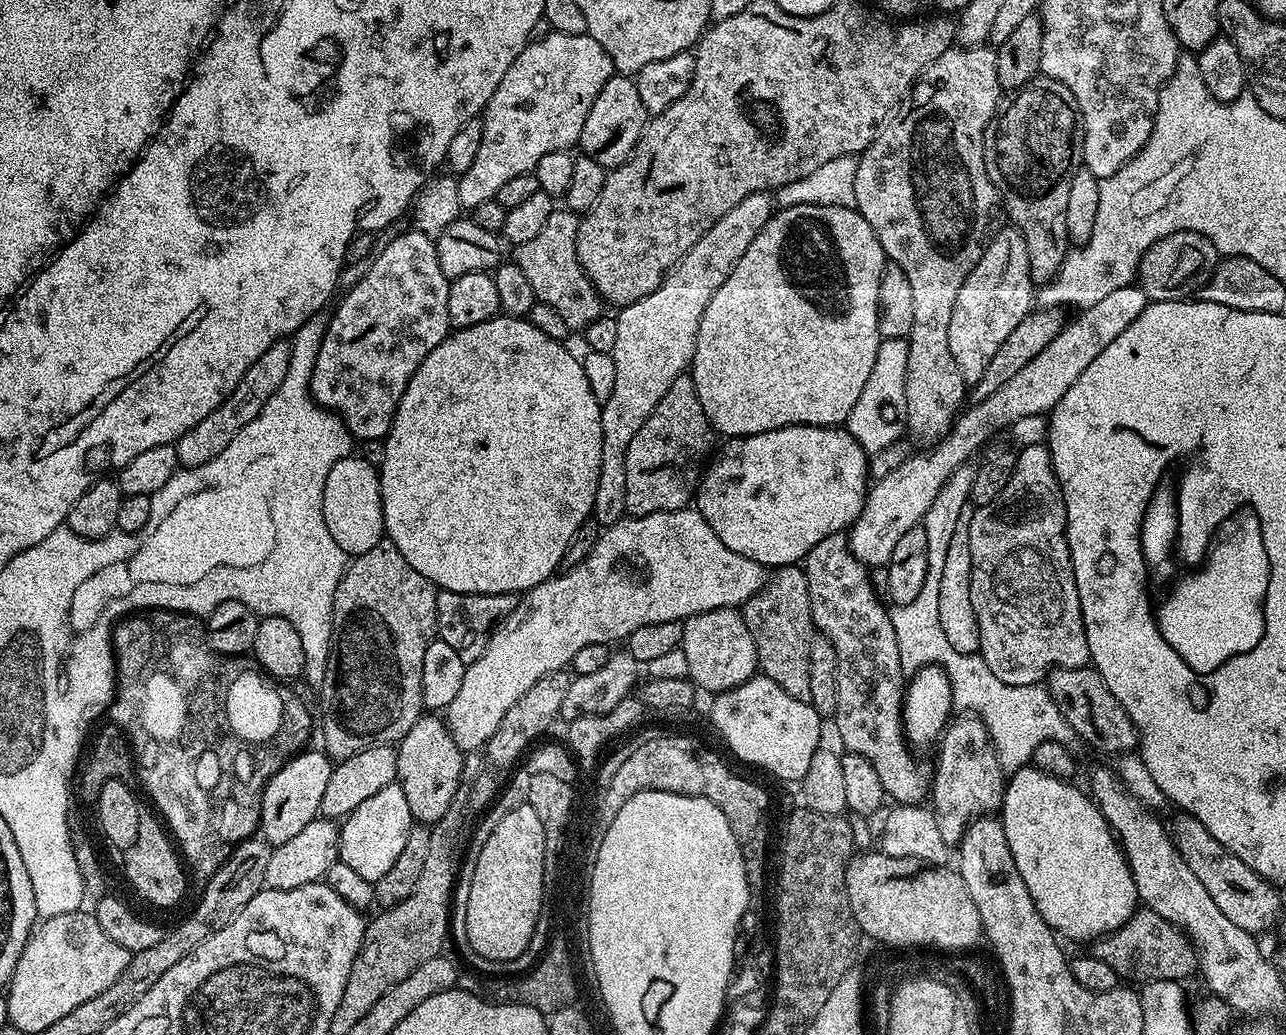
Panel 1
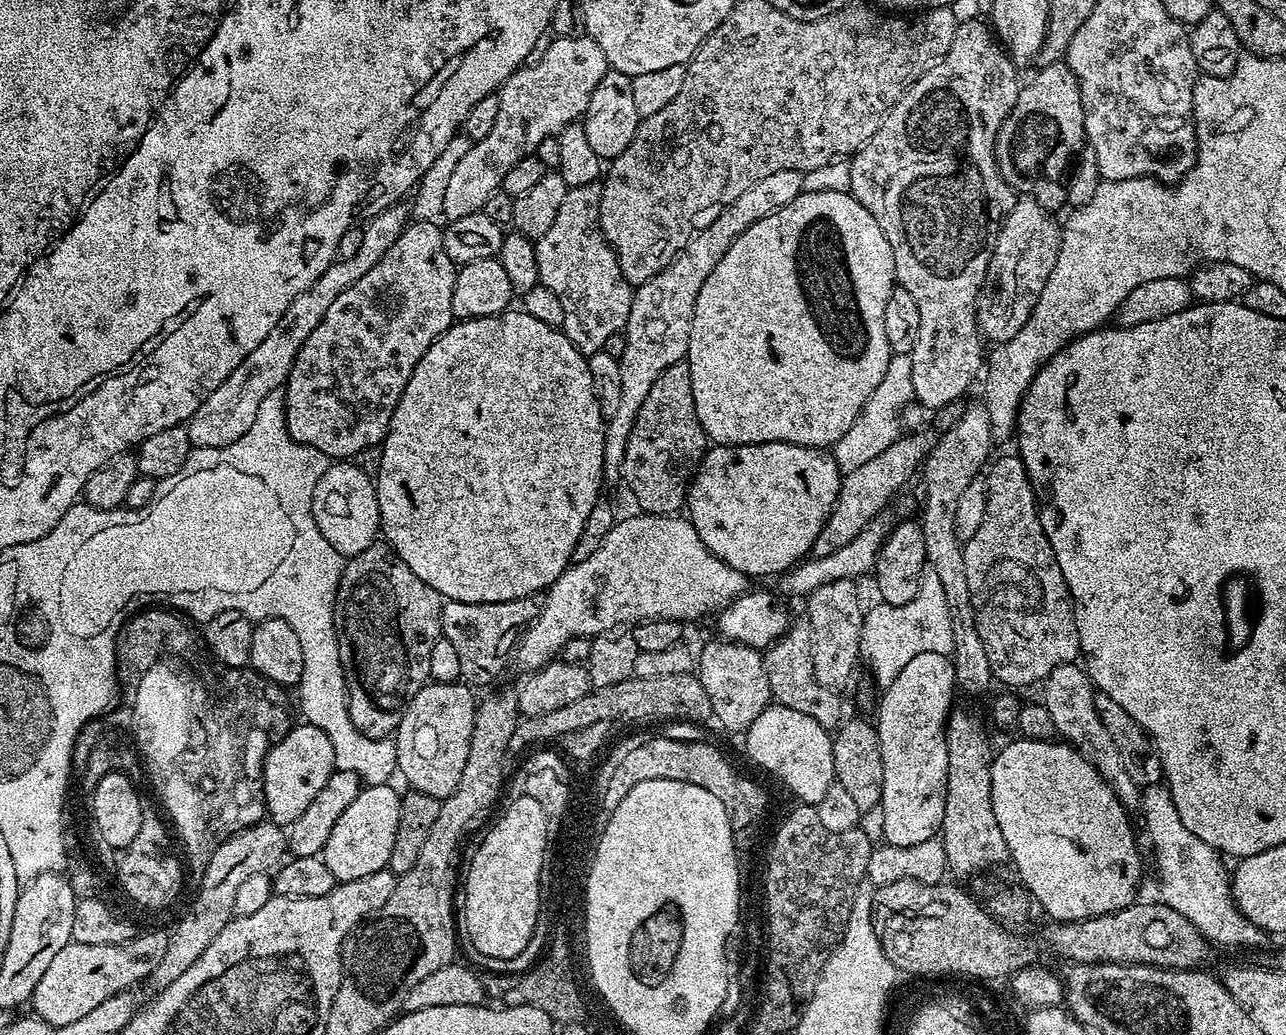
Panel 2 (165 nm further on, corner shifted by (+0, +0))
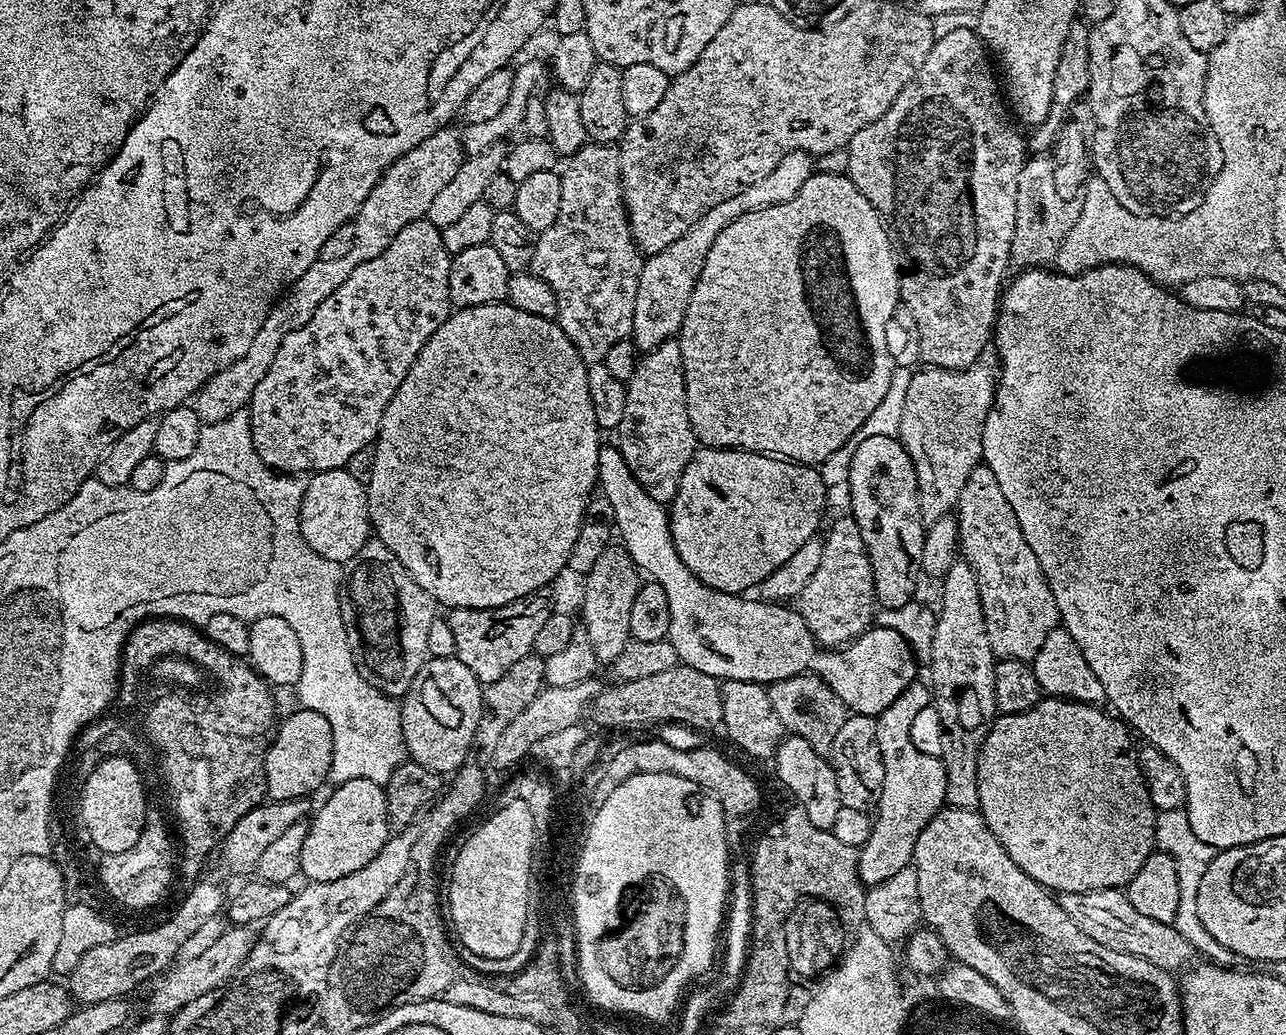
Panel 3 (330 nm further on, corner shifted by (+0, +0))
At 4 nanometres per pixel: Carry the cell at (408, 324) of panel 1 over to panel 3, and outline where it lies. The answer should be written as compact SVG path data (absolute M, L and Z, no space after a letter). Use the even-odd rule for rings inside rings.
M426 218L410 222L410 226L403 228L398 233L398 238L394 238L394 242L390 242L390 246L386 246L386 250L382 250L378 258L370 258L370 262L362 262L362 266L356 267L350 273L350 278L346 278L346 282L342 282L342 286L338 286L338 290L334 290L334 294L330 294L330 298L326 298L326 302L322 302L318 310L314 310L314 318L310 318L306 326L298 326L298 330L282 338L282 346L278 346L278 355L275 356L270 370L266 370L266 378L262 378L262 382L258 382L257 388L254 389L250 405L250 426L252 427L254 450L267 468L285 474L311 474L335 468L346 468L350 458L358 450L368 445L375 445L376 436L380 433L382 426L382 414L386 414L386 406L390 406L390 398L394 398L398 386L402 386L402 378L410 374L410 366L414 366L430 334L434 334L434 330L438 330L438 326L442 326L442 322L446 322L446 318L454 311L450 298L452 258L453 253L448 252L442 242L441 229L434 227Z

